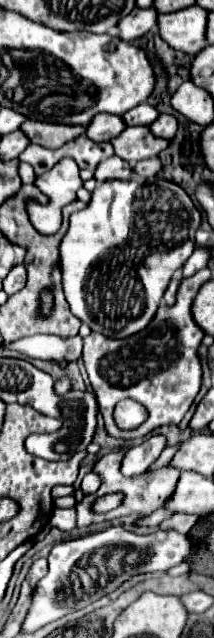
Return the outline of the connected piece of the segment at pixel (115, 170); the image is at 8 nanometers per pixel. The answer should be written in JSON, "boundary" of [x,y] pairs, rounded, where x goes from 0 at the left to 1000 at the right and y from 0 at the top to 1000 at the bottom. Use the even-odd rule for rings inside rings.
{"boundary":[[[514,245],[495,251],[477,251],[449,263],[449,285],[477,288],[477,285],[505,285],[505,282],[598,282],[617,276],[607,270],[607,257],[589,257],[570,248],[551,245]]]}

